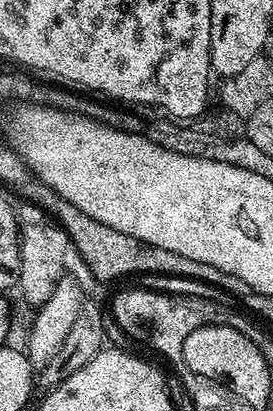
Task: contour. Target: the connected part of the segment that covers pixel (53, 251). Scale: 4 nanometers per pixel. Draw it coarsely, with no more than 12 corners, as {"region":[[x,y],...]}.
{"region":[[38,206],[17,207],[17,289],[32,308],[67,273],[70,237]]}

